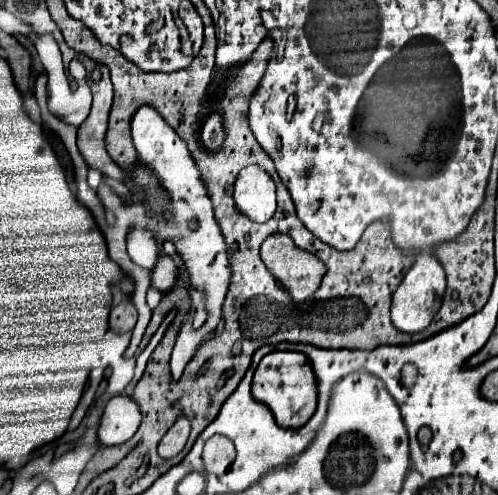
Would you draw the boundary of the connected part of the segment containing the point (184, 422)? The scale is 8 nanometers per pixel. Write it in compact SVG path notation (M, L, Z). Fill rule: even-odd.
M180 415L174 421L174 425L166 431L166 435L160 439L160 443L158 443L160 457L170 459L170 457L178 455L184 449L184 445L186 445L188 433L190 433L190 421L186 419L186 415Z

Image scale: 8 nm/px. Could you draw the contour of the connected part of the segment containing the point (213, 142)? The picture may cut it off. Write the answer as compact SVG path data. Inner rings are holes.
M210 111L204 117L204 127L202 127L200 139L210 151L218 151L224 145L226 133L224 133L224 113L222 111Z

